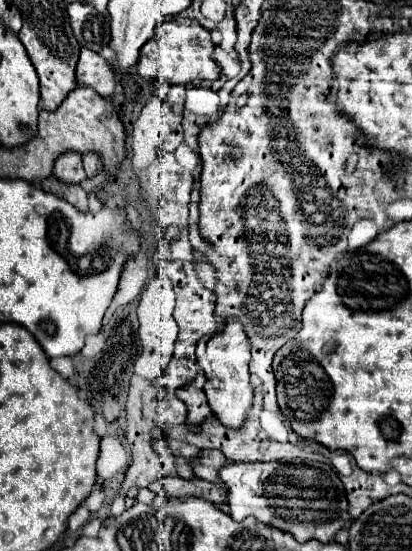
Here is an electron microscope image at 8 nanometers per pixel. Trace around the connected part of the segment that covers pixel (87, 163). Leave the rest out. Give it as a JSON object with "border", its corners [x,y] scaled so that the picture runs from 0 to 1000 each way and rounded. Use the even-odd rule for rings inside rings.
{"border":[[[206,278],[201,281],[201,303],[206,303],[206,314],[211,314],[216,325],[235,318],[235,296],[240,296],[240,281],[235,278]]]}

